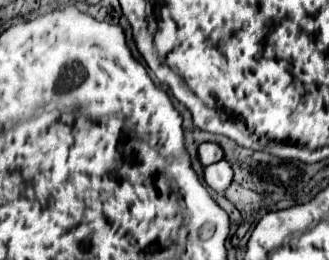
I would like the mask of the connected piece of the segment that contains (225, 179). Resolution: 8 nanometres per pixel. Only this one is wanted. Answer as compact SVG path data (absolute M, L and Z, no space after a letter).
M220 160L220 162L214 162L214 164L206 166L204 168L204 180L218 194L224 194L224 190L232 182L232 168L230 168L230 164L226 164L226 160Z

